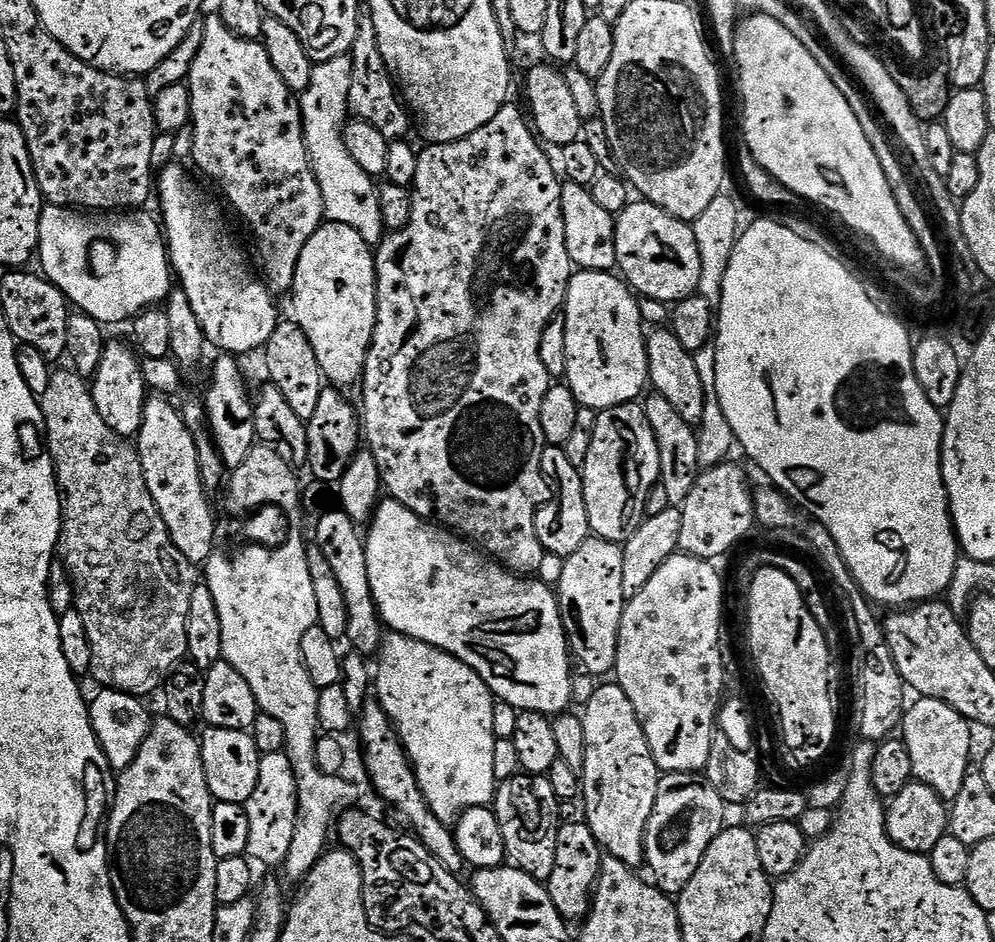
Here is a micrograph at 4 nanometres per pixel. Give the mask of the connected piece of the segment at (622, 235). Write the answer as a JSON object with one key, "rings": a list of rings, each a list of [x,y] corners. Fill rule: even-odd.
{"rings":[[[643,198],[629,202],[615,217],[615,221],[618,272],[633,292],[645,301],[657,300],[667,306],[675,306],[681,300],[699,293],[702,257],[695,230],[689,221],[674,218],[666,214],[666,210]]]}

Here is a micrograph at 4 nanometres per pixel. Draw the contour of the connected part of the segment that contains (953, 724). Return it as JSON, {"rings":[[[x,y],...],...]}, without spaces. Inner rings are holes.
{"rings":[[[923,698],[915,702],[913,708],[911,705],[905,711],[902,723],[902,741],[909,751],[912,775],[919,783],[930,786],[945,802],[954,801],[970,771],[973,725],[958,710],[946,706],[946,702]]]}

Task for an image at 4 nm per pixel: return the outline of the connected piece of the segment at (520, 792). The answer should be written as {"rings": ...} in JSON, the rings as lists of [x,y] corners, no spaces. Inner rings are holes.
{"rings":[[[519,775],[505,783],[503,781],[497,787],[492,806],[502,830],[507,859],[534,879],[546,882],[554,870],[557,830],[562,823],[562,806],[554,794],[552,783],[545,775]]]}

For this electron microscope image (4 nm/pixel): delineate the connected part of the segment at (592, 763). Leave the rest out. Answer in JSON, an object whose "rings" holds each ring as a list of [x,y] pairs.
{"rings":[[[609,682],[594,689],[582,719],[586,738],[583,819],[607,855],[639,869],[644,864],[644,835],[658,794],[660,767],[654,762],[638,714],[634,714],[634,706],[630,706],[630,698],[626,698],[620,684]]]}

